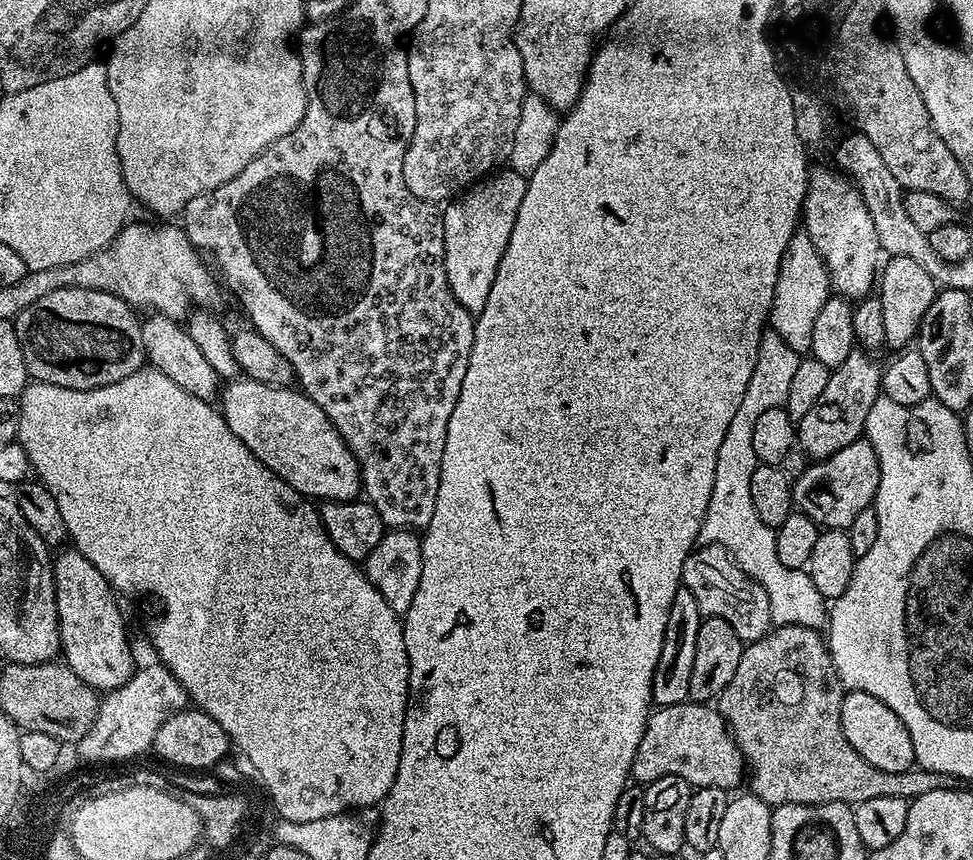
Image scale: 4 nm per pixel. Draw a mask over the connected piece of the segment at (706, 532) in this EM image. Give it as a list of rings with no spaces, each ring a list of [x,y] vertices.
[[[765,331],[754,374],[750,374],[750,386],[746,386],[742,403],[734,413],[730,426],[726,426],[726,438],[722,438],[722,446],[718,446],[714,490],[710,494],[710,506],[706,510],[706,518],[702,522],[702,530],[696,543],[722,546],[739,564],[740,569],[754,582],[758,582],[762,590],[766,590],[766,598],[770,598],[770,618],[775,627],[806,626],[820,630],[825,627],[828,618],[826,601],[822,594],[818,594],[804,568],[782,566],[782,561],[778,558],[776,529],[766,526],[766,522],[758,518],[758,510],[750,498],[750,478],[758,463],[754,454],[754,425],[760,415],[766,414],[766,410],[784,406],[801,359],[801,353],[794,351],[777,332]]]

